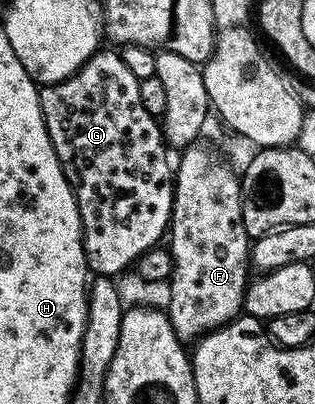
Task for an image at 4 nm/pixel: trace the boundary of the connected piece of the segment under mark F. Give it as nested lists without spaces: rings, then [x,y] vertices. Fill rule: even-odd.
[[[200,145],[184,147],[182,154],[185,155],[181,163],[176,163],[171,233],[167,238],[167,249],[173,256],[173,277],[167,283],[167,313],[177,337],[185,344],[219,326],[226,326],[238,317],[242,313],[245,288],[251,278],[251,239],[243,224],[241,178],[238,171],[236,174],[211,147]]]

